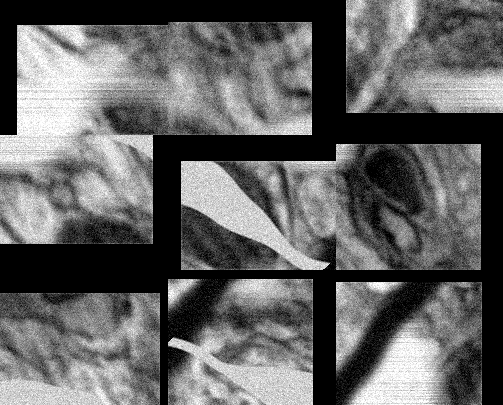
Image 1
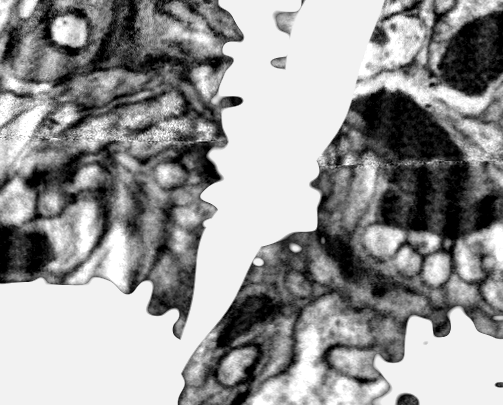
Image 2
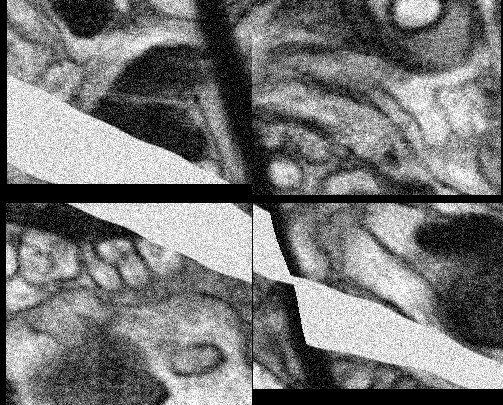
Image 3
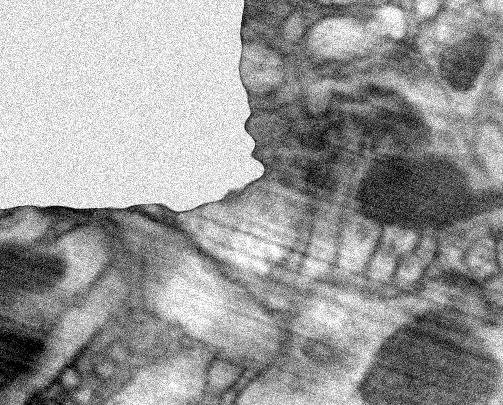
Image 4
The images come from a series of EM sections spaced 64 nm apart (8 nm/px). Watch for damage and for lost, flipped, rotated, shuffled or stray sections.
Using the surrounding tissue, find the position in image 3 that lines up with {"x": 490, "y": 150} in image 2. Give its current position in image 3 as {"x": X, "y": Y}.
{"x": 72, "y": 85}

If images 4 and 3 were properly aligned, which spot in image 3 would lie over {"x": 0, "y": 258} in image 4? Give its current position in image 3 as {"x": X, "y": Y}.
{"x": 487, "y": 229}

